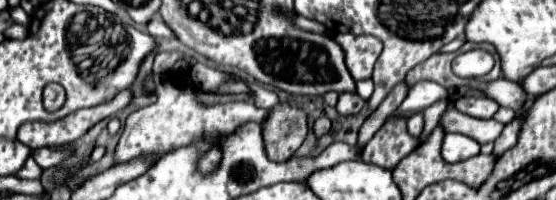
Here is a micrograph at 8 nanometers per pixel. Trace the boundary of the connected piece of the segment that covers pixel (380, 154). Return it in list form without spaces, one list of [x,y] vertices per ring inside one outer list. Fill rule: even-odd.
[[[406,118],[386,120],[384,126],[362,150],[362,160],[392,170],[404,156],[418,146],[418,138],[408,134]]]

